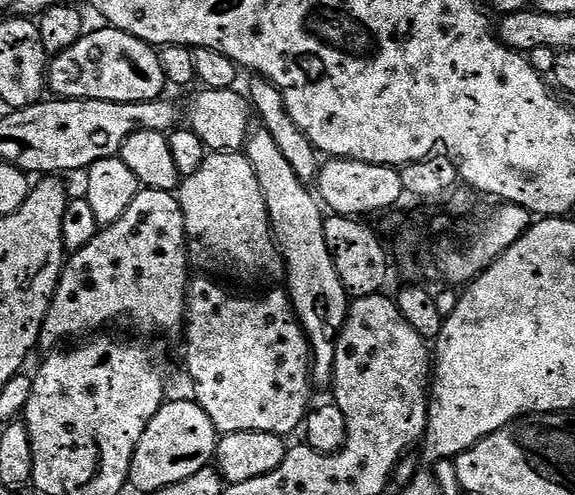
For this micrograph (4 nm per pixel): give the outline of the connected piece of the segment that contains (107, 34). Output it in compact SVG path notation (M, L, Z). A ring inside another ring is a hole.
M102 26L96 32L88 31L84 36L81 37L77 43L73 46L69 46L69 50L64 52L54 53L50 57L47 66L47 87L49 89L50 95L52 97L58 98L60 100L104 100L105 102L121 102L122 104L132 104L133 102L149 102L150 100L158 100L164 95L165 90L168 91L169 85L167 79L165 78L165 69L161 66L161 58L159 57L159 52L157 51L156 45L147 44L141 38L136 36L131 36L127 32L122 32L116 28L110 26Z

